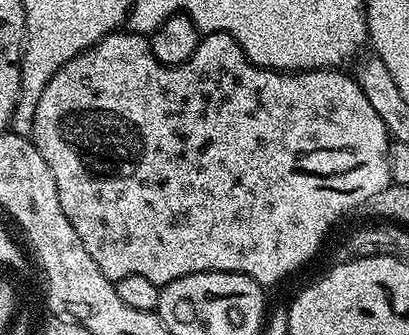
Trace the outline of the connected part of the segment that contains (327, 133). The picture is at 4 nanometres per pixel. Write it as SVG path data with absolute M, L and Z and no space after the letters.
M117 31L107 33L105 37L96 45L90 46L86 51L82 51L74 59L70 59L46 83L46 91L38 99L38 107L34 111L34 123L32 124L31 141L36 144L38 151L42 151L42 159L46 159L46 167L50 167L50 172L54 174L54 183L58 187L58 203L62 203L62 211L66 211L66 219L78 231L78 239L82 239L82 247L90 251L90 259L98 263L98 271L106 275L106 279L112 282L118 282L126 279L126 275L142 275L150 279L150 283L158 286L169 285L174 279L182 279L186 275L195 273L241 273L250 279L254 279L261 287L269 287L275 281L280 281L283 277L291 275L295 269L300 269L316 252L320 249L320 244L324 241L324 236L332 229L335 221L343 219L347 213L352 213L356 208L364 207L368 200L377 195L384 188L388 187L392 181L392 167L390 164L390 136L388 129L384 126L382 119L374 108L371 107L366 95L363 94L356 81L355 76L348 77L339 68L334 69L305 69L303 71L281 71L279 69L264 69L260 65L253 65L251 59L242 51L242 47L231 37L229 33L209 33L201 36L198 47L190 59L181 65L164 65L152 54L151 40L142 33L129 33L127 31Z

